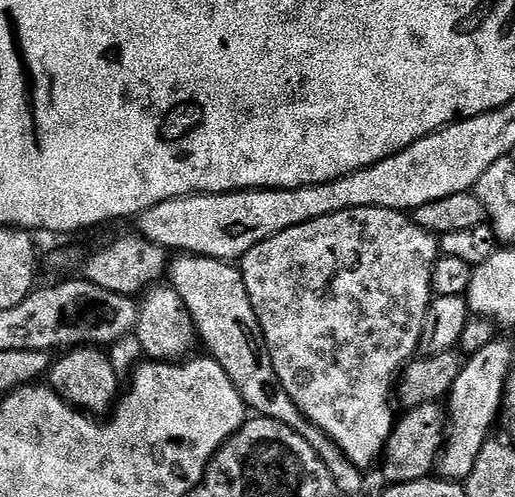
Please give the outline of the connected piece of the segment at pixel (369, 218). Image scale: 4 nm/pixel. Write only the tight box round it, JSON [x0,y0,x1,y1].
[240,207,440,470]

